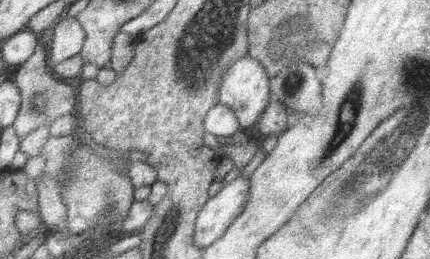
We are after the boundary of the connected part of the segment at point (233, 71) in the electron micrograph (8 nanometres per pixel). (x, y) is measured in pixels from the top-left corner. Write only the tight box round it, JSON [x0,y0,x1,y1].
[219,54,271,132]

